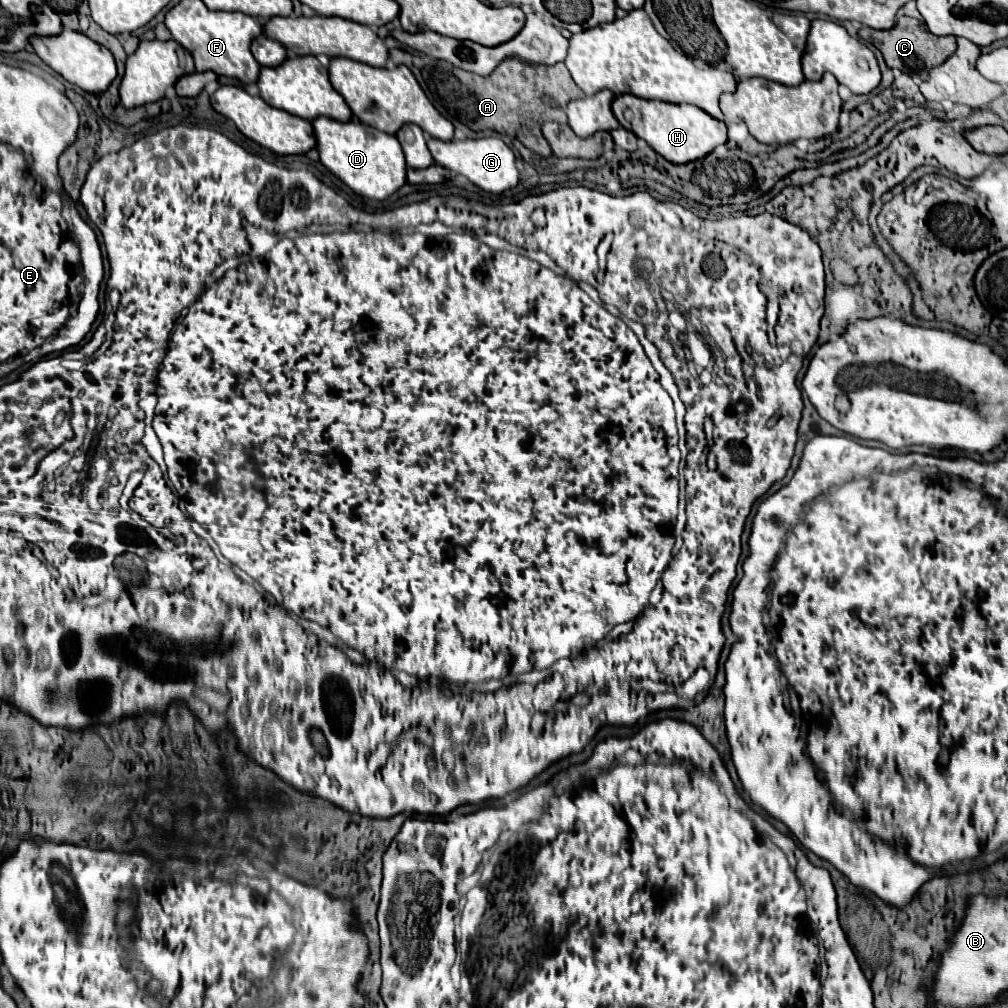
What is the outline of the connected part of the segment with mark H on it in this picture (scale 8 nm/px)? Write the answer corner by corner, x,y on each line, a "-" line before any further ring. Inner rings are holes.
632,94
616,96
612,104
614,116
618,122
634,132
638,138
646,140
660,156
664,156
672,164
688,164
710,154
718,144
726,144
726,124
722,120
712,118
708,112
688,104
668,104
668,102
650,102

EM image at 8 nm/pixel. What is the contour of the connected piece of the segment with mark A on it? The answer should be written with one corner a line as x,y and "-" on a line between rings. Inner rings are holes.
514,58
504,60
490,76
478,76
472,72
466,72
462,68
456,68
450,62
432,62
430,68
426,68
426,82
432,90
432,102
440,108
440,112
450,114
452,118
460,120
468,128
482,132
482,130
496,130
500,134
510,134
518,138
526,148
532,152
548,158
552,156
552,150
542,136
542,124
548,120
566,122
564,106
570,100
584,98
584,92
576,86
572,80
568,68
560,62
554,66
530,66
522,64
-
552,94
558,100
558,108
548,108
542,104
540,96

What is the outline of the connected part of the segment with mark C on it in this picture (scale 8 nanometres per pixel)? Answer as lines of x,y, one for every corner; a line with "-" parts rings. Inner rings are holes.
906,16
898,18
896,26
890,30
880,32
880,30
872,30
872,28
864,26
858,34
864,42
874,44
882,52
888,68
902,70
904,74
910,74
918,82
928,78
928,72
932,70
932,66
944,64
956,52
956,38
954,36
932,36
932,32
928,32
924,22
918,22
914,18
906,18

